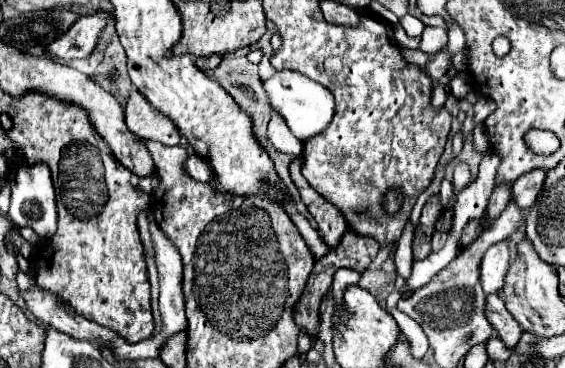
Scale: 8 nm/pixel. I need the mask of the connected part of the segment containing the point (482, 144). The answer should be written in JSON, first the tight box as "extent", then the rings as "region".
{"extent":[474,123,488,153],"region":[[[478,123],[474,127],[474,149],[480,153],[488,151],[488,135],[486,135],[486,127],[484,123]]]}

